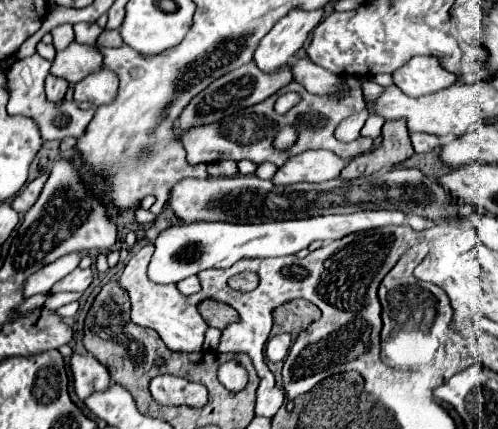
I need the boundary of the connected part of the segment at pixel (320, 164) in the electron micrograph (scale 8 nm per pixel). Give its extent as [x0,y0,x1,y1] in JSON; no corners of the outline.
[272,149,346,185]

